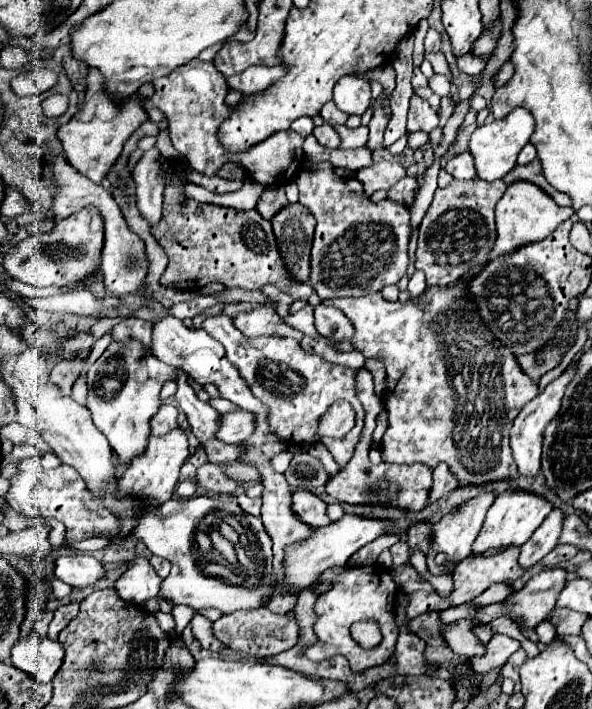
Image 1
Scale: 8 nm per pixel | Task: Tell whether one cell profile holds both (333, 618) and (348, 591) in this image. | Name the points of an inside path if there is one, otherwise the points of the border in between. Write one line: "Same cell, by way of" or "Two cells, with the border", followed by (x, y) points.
Same cell, by way of (343, 606)

